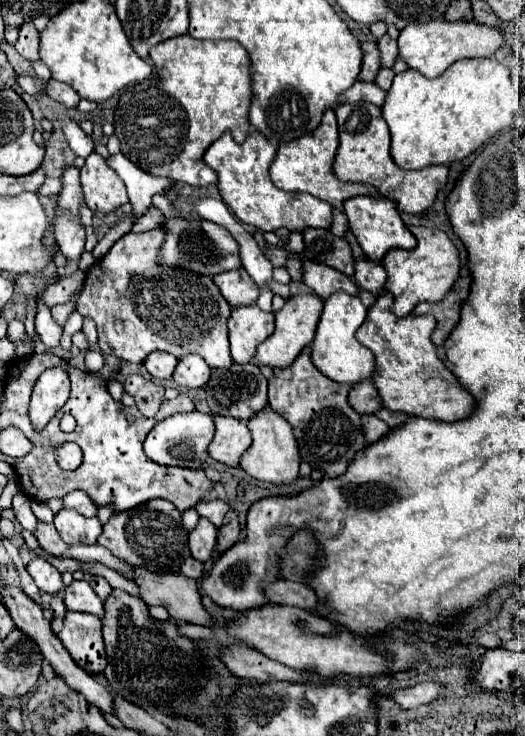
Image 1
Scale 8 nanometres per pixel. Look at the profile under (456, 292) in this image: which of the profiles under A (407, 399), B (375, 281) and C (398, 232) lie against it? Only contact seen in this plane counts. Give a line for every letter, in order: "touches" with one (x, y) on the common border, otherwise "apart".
A: touches (434, 328)
B: apart
C: apart

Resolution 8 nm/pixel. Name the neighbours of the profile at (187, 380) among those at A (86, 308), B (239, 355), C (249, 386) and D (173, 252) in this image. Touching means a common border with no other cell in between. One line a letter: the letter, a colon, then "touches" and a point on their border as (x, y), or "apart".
A: touches (200, 357)
B: apart
C: touches (208, 378)
D: apart

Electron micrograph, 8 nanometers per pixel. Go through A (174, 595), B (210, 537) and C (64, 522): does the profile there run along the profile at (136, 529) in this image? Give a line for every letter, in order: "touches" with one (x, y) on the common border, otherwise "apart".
A: touches (156, 572)
B: touches (188, 546)
C: touches (100, 534)

